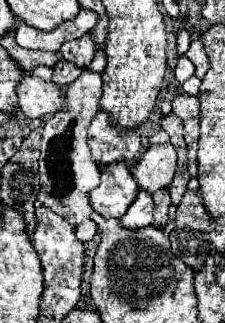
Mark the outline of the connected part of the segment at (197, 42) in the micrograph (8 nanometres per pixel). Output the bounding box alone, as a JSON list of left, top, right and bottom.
[187,35,209,79]

